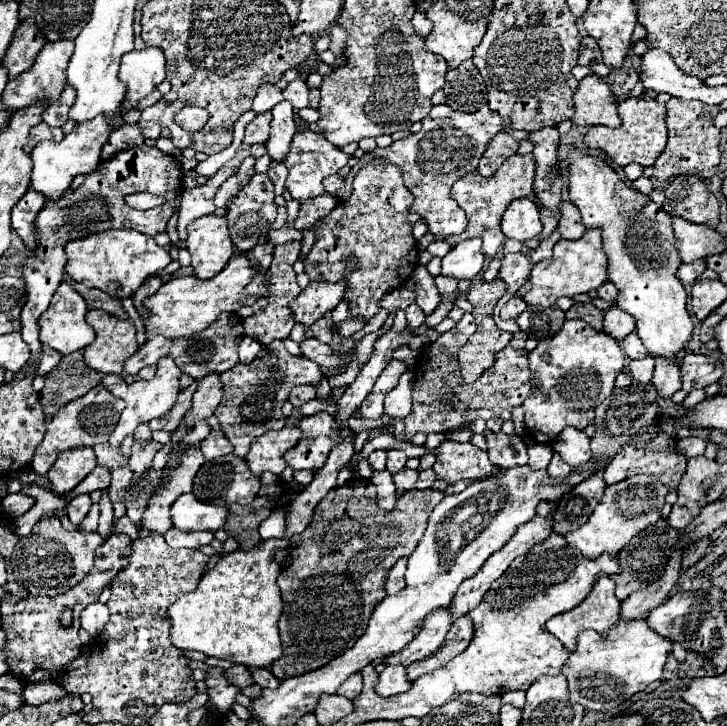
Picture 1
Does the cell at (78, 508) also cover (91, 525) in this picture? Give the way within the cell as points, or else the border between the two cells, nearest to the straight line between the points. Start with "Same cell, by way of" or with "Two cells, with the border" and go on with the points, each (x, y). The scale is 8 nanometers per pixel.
Two cells, with the border (77, 526), (81, 524), (81, 521), (83, 521), (83, 519), (87, 516), (87, 513), (92, 509), (92, 504)

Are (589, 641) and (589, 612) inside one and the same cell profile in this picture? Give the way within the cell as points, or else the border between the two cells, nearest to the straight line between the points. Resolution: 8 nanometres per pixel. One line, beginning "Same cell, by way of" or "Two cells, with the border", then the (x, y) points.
Two cells, with the border (570, 652), (573, 652), (573, 649), (576, 647), (577, 637), (582, 632), (593, 630), (601, 635), (606, 635), (611, 630), (611, 627), (620, 620)

